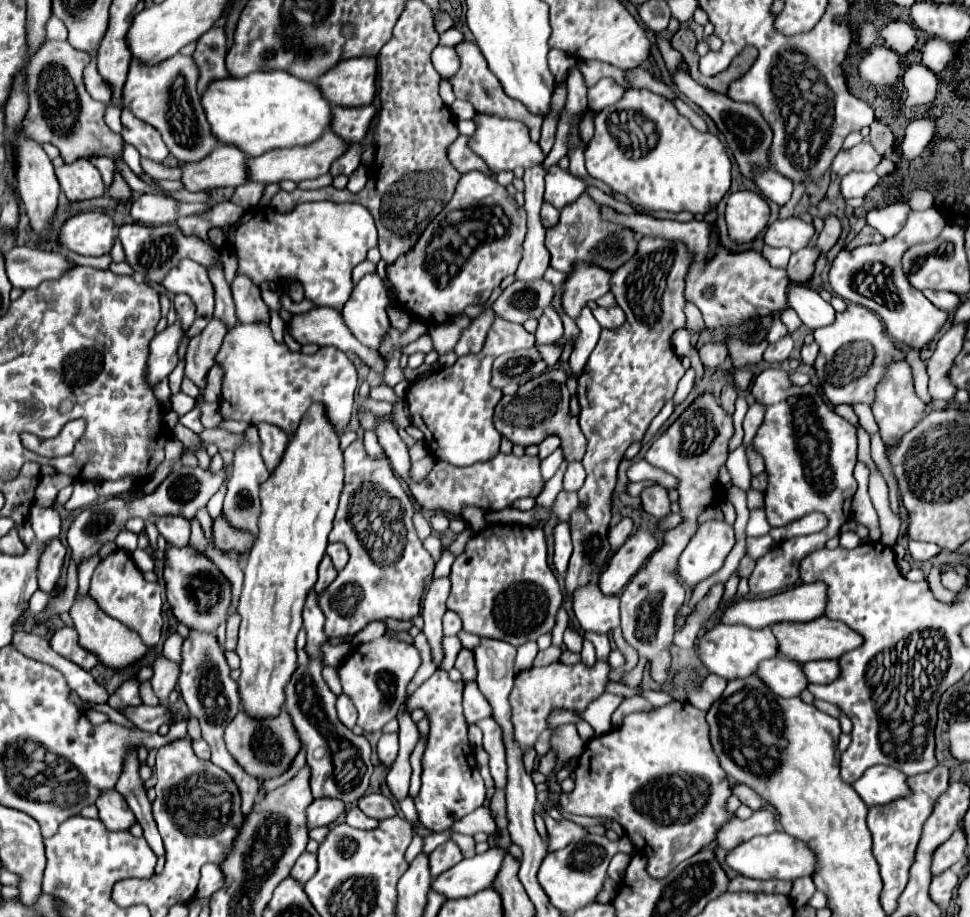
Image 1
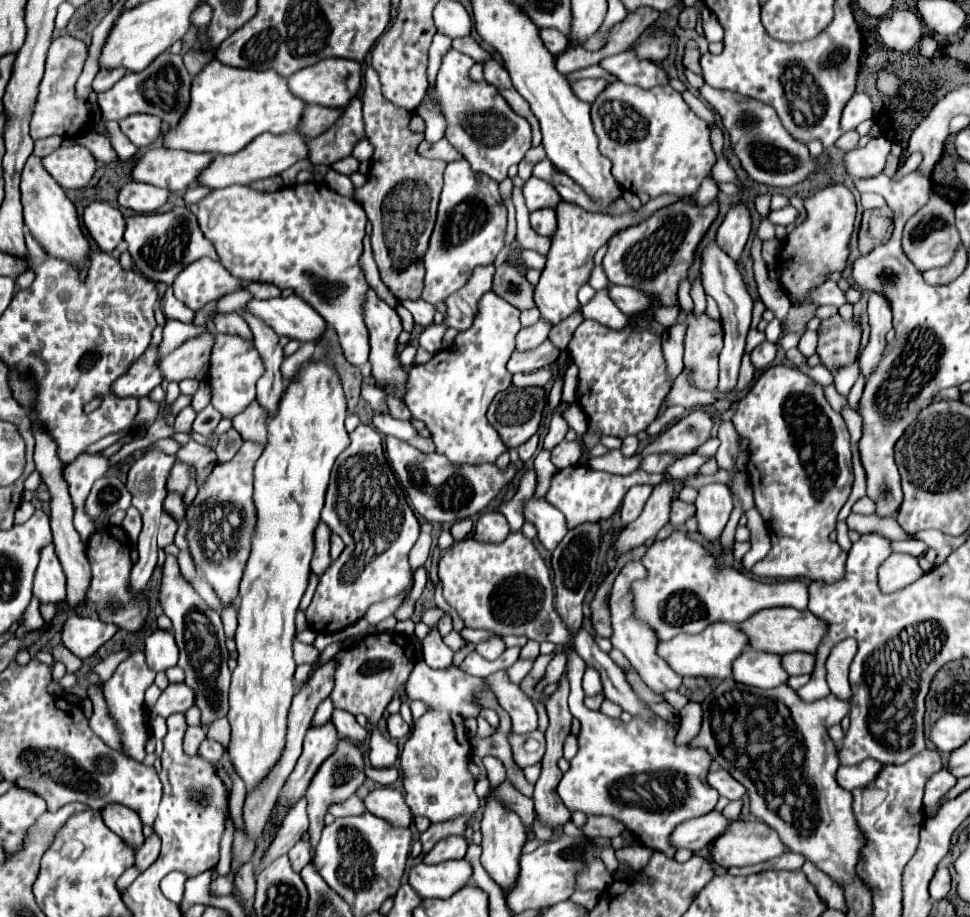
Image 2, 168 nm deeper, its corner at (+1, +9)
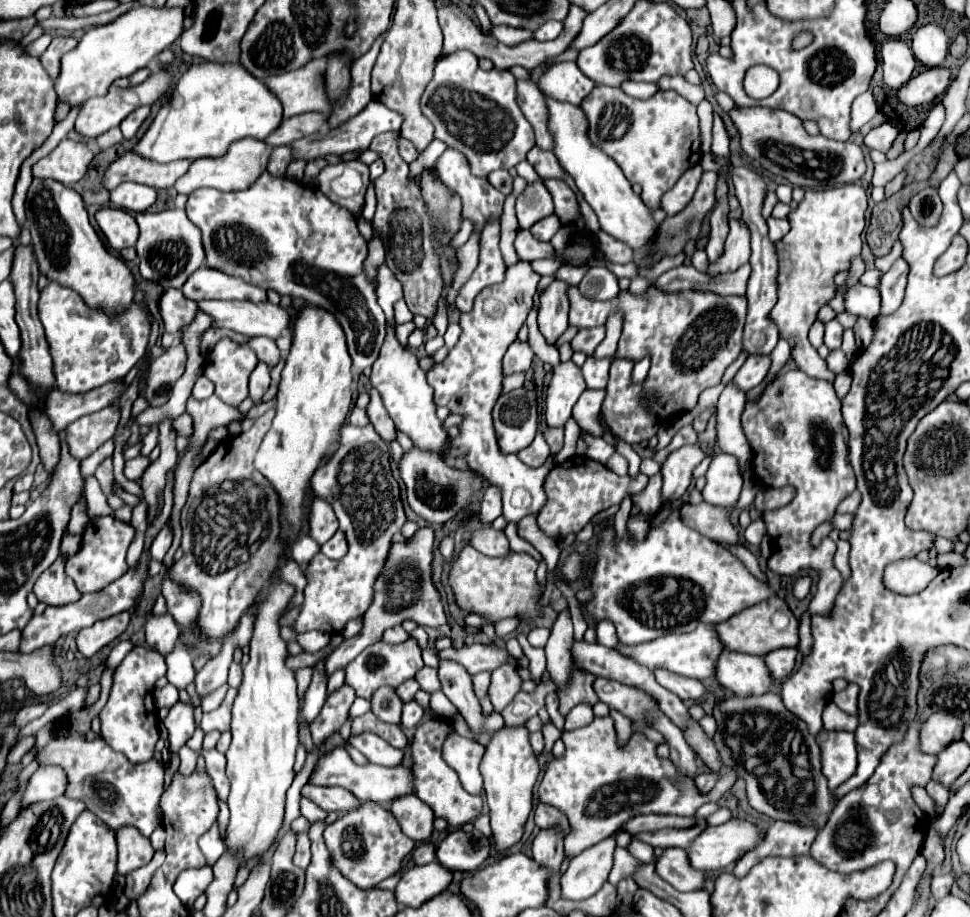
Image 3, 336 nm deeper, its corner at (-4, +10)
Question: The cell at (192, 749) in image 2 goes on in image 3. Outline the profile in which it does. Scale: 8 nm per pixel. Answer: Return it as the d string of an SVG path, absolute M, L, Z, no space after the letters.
M182 746L180 752L178 752L178 756L180 756L180 772L182 772L182 774L190 774L190 772L196 768L198 752L190 750L188 746Z

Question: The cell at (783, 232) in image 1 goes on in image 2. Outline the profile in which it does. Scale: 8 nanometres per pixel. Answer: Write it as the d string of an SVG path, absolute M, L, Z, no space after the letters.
M787 205L787 207L783 207L783 209L779 209L779 211L771 211L769 213L769 219L771 219L771 223L775 223L775 225L791 225L791 223L795 223L795 219L797 219L797 209L795 207L791 207L791 205Z

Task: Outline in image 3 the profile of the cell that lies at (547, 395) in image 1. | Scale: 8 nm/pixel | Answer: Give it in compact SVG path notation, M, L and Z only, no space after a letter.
M516 388L498 398L494 406L494 428L504 454L516 454L530 446L538 428L538 396L534 390Z

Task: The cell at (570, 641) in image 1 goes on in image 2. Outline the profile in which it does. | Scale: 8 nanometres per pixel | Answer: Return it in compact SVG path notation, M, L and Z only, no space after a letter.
M567 651L567 677L571 685L569 695L569 709L573 717L581 721L581 731L577 735L577 755L569 761L569 771L563 773L557 793L569 811L581 811L585 815L609 815L621 823L625 823L633 837L655 851L661 851L669 857L675 855L675 847L669 845L669 835L677 823L683 823L693 817L701 817L713 811L719 793L707 785L707 770L713 761L705 749L691 749L688 744L675 745L675 729L657 717L657 723L641 723L633 719L631 723L621 723L619 719L611 719L599 711L591 711L583 705L583 691L581 691L581 677L585 673L585 661L575 653Z

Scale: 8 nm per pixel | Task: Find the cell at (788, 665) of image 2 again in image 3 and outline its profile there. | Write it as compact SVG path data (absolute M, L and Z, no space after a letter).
M780 648L780 650L774 650L764 656L774 680L784 680L792 674L792 670L796 666L796 654L798 654L796 648Z

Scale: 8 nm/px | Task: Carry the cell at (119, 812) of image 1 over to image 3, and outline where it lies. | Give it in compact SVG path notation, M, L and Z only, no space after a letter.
M122 826L122 830L116 832L118 840L118 874L128 874L144 864L150 862L154 856L154 848L148 838L142 838L134 826Z

